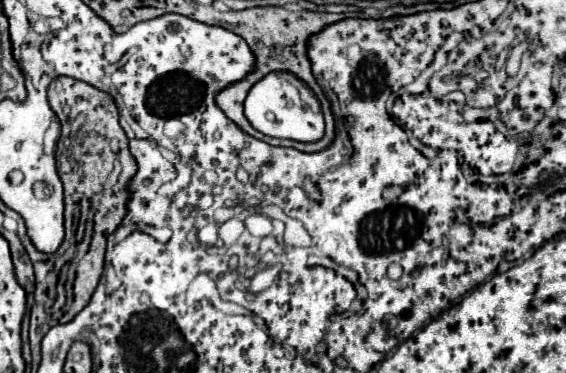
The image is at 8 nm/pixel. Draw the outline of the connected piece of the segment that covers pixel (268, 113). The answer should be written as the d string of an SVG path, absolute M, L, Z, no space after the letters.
M270 73L258 81L244 101L244 113L256 131L270 137L304 143L314 143L324 137L324 115L320 103L307 84L292 73Z

